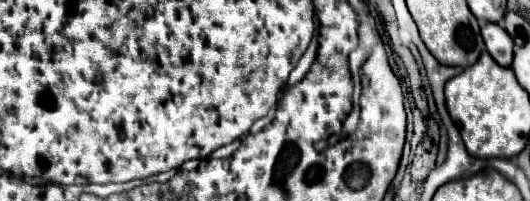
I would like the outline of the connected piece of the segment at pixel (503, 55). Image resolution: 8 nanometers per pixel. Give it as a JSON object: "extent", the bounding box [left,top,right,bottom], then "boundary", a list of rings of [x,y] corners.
{"extent":[482,24,512,66],"boundary":[[[486,24],[482,28],[482,38],[486,44],[486,50],[500,66],[512,64],[512,38],[500,24]]]}

